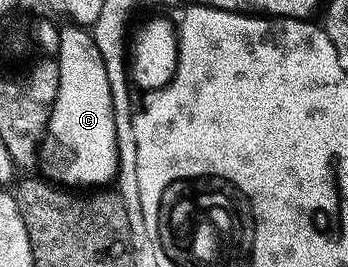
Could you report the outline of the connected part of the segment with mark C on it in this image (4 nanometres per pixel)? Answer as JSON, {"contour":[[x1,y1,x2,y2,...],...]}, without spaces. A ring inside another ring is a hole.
{"contour":[[77,26,61,29,60,50,57,54,60,66,60,94,50,115,48,135,40,146,40,169,49,181,68,188,106,188,119,175,116,120,112,86,108,86,108,70,96,46,93,35,85,28]]}

